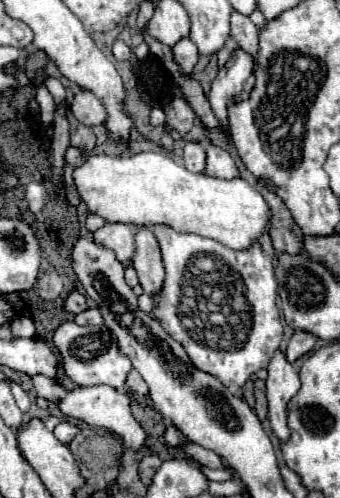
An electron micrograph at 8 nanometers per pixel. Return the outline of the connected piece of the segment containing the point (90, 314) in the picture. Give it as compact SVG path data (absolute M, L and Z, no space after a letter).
M87 309L79 315L75 315L75 323L77 325L103 325L103 315L99 309Z

